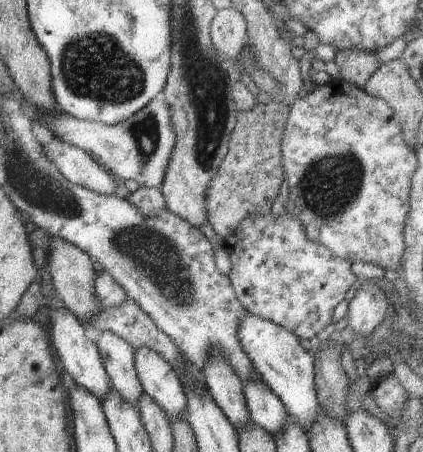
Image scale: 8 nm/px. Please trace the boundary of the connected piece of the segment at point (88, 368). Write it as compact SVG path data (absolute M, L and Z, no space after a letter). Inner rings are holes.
M66 307L60 309L52 308L52 311L50 311L50 323L49 341L52 341L53 348L56 349L56 355L62 361L62 365L64 365L66 371L68 371L78 386L86 388L101 403L106 392L109 392L111 383L97 345L86 335L84 325Z

